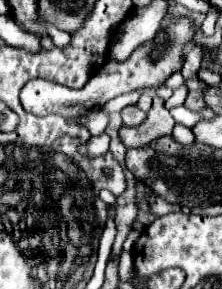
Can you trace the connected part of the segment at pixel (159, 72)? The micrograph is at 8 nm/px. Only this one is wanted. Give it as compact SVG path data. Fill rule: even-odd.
M188 16L168 18L158 36L138 46L126 62L106 62L92 76L92 80L88 80L88 84L82 90L72 90L52 80L34 78L34 80L28 80L21 89L21 104L26 112L36 116L48 116L48 114L86 116L90 110L98 110L102 104L106 104L108 100L120 94L126 94L138 88L148 88L148 86L160 88L174 72L182 70L184 48L194 40L194 34L196 34L196 24L192 18ZM164 34L166 34L166 40L164 40Z

